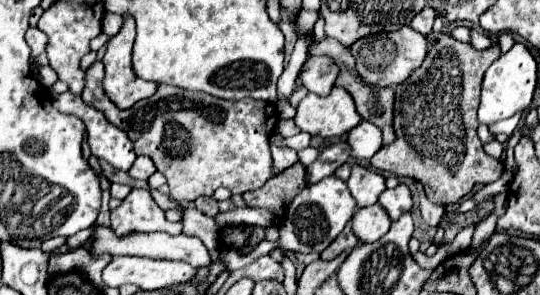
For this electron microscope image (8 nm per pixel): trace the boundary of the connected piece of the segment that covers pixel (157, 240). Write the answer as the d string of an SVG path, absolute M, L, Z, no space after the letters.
M97 226L95 228L95 240L93 240L93 250L91 256L101 256L109 252L111 256L147 256L147 258L163 258L163 260L183 260L191 264L193 268L199 266L211 266L211 256L203 242L199 238L191 238L185 234L179 236L169 236L169 234L129 234L123 238L117 238L111 228Z

